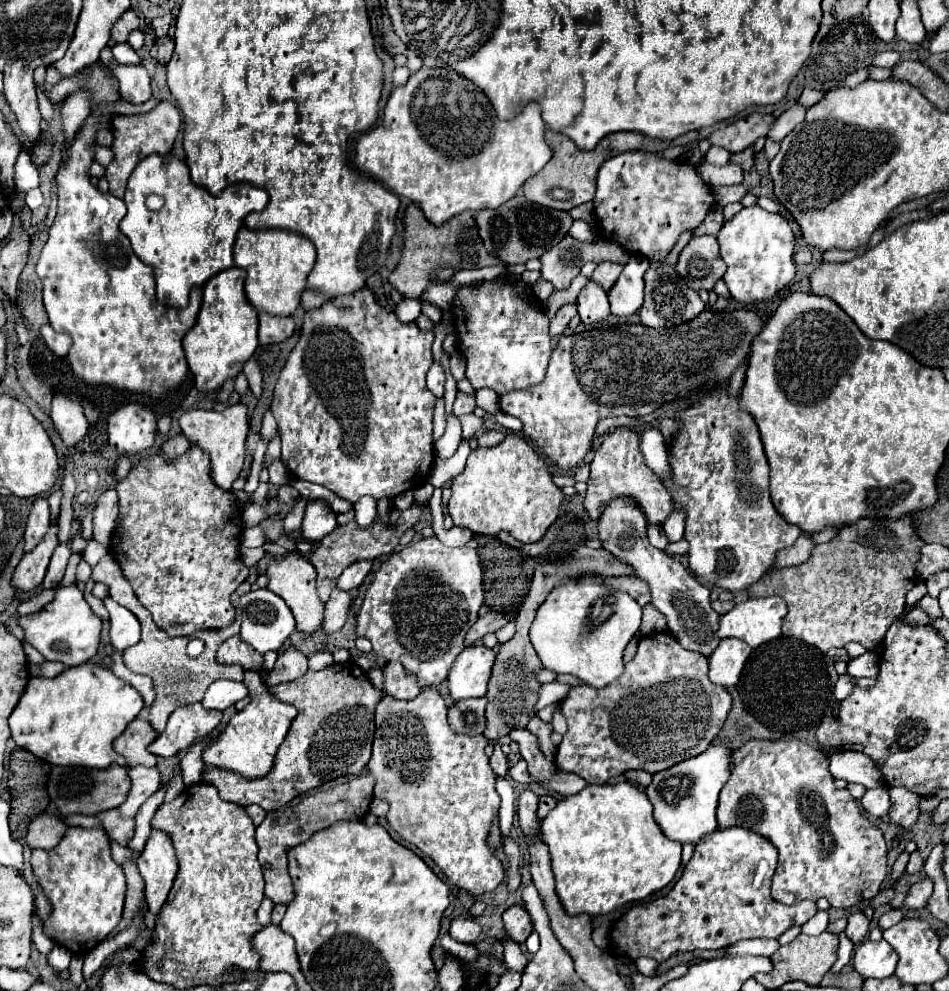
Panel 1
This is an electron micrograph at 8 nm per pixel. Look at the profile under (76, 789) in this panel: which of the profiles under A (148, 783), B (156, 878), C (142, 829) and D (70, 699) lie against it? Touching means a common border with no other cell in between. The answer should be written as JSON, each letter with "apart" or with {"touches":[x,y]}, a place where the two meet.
{"A":{"touches":[129,788]},"B":"apart","C":"apart","D":{"touches":[89,767]}}

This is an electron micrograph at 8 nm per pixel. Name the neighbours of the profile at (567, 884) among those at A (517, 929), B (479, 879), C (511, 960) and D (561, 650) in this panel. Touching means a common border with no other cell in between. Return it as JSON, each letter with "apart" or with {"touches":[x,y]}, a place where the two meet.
{"A":"apart","B":"apart","C":"apart","D":"apart"}

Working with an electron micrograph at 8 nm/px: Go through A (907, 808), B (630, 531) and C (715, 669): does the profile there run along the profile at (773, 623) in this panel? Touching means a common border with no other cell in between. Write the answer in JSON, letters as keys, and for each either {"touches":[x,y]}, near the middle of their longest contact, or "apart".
{"A":"apart","B":{"touches":[718,628]},"C":{"touches":[738,639]}}

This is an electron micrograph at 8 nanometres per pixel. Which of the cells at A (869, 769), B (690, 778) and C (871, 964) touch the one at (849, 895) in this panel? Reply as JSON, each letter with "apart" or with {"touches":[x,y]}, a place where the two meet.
{"A":{"touches":[829,769]},"B":{"touches":[721,789]},"C":"apart"}

